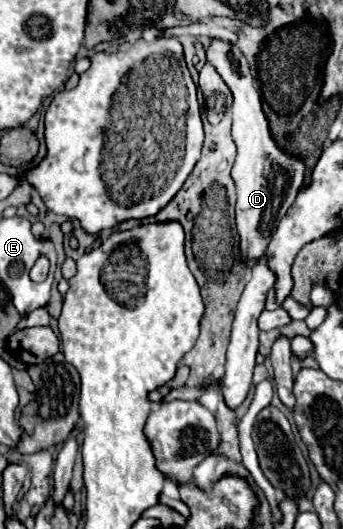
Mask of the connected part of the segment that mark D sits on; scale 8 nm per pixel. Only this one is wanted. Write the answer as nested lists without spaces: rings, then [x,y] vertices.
[[[211,40],[207,48],[207,60],[215,66],[223,82],[233,92],[233,140],[237,144],[237,158],[231,168],[231,178],[237,190],[237,232],[241,238],[241,254],[247,260],[257,260],[267,250],[271,234],[275,232],[281,216],[293,204],[305,176],[305,160],[285,152],[273,138],[269,130],[269,120],[261,106],[261,94],[257,90],[255,78],[249,70],[245,56],[229,42]]]

